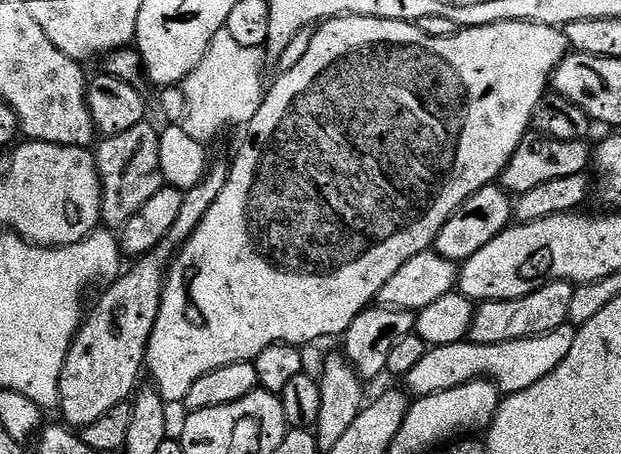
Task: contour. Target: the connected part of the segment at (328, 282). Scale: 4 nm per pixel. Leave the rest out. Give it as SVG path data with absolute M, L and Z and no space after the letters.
M330 17L328 21L318 24L313 33L311 43L307 47L307 55L303 55L303 59L299 59L299 63L295 63L295 67L285 69L282 72L282 77L274 85L272 82L268 86L264 103L259 107L255 119L251 119L247 126L249 134L245 137L245 146L238 151L237 158L231 161L229 165L227 187L223 187L223 192L219 194L219 199L215 199L214 205L211 206L211 211L207 211L207 215L203 215L203 223L199 223L195 235L191 235L191 239L187 239L187 243L181 248L181 252L173 258L173 264L169 267L169 272L165 279L165 290L163 291L163 299L161 300L159 319L155 323L153 334L149 340L149 349L145 353L145 365L147 366L148 376L149 373L153 376L154 382L152 381L152 384L165 402L184 402L187 391L191 391L191 383L195 383L195 379L207 375L207 371L215 371L219 367L227 367L231 363L239 363L240 361L254 362L263 350L272 345L284 343L286 345L305 347L308 341L317 341L320 337L340 338L344 335L351 327L351 323L355 318L376 302L383 283L387 283L403 267L403 263L407 263L407 259L426 252L436 242L443 223L447 223L447 219L451 219L453 212L468 197L478 193L484 185L492 185L500 178L501 173L511 159L511 155L515 155L519 143L530 132L533 116L535 115L535 107L539 107L539 103L547 96L547 90L550 88L553 79L553 72L561 66L561 62L565 60L569 52L569 41L558 26L540 25L534 21L496 21L490 25L470 25L462 28L450 37L423 35L420 24L408 21L379 19L378 17Z

